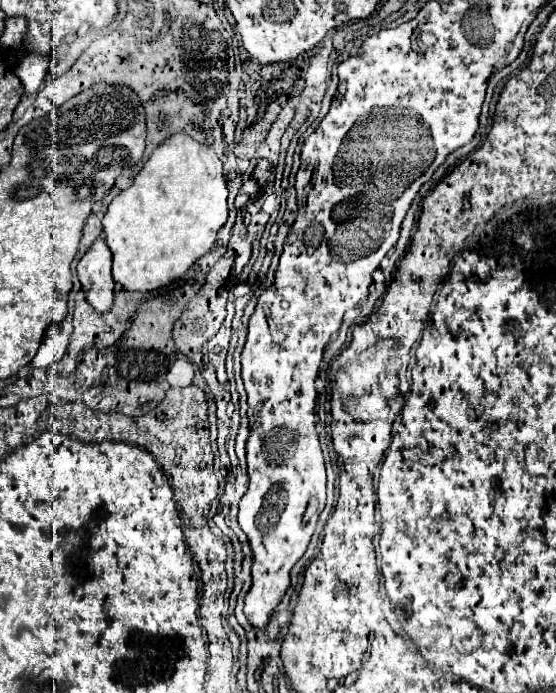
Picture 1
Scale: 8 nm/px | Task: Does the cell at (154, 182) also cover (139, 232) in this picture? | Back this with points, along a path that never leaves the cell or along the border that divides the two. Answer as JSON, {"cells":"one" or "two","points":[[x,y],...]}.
{"cells":"one","points":[[151,207]]}

